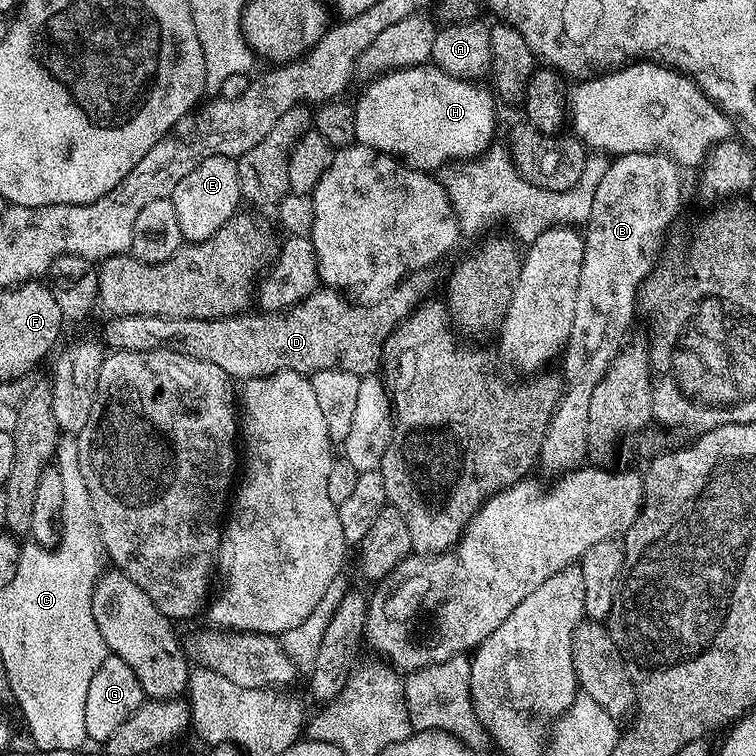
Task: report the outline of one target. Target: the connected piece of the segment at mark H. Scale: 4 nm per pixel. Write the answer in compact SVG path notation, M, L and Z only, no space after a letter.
M435 66L397 68L377 75L375 79L365 92L354 100L355 143L364 144L368 148L428 170L432 170L434 166L443 167L449 162L463 161L460 160L463 156L479 157L476 156L479 152L487 150L488 143L496 132L497 104L489 89L488 93L486 89L479 88L479 83L447 76L441 68Z

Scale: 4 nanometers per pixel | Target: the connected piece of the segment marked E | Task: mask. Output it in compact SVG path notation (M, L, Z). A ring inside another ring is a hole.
M208 156L198 166L194 166L178 182L174 193L174 203L178 216L178 226L184 240L195 242L210 238L230 217L237 215L239 204L242 204L238 186L236 160L231 156Z

